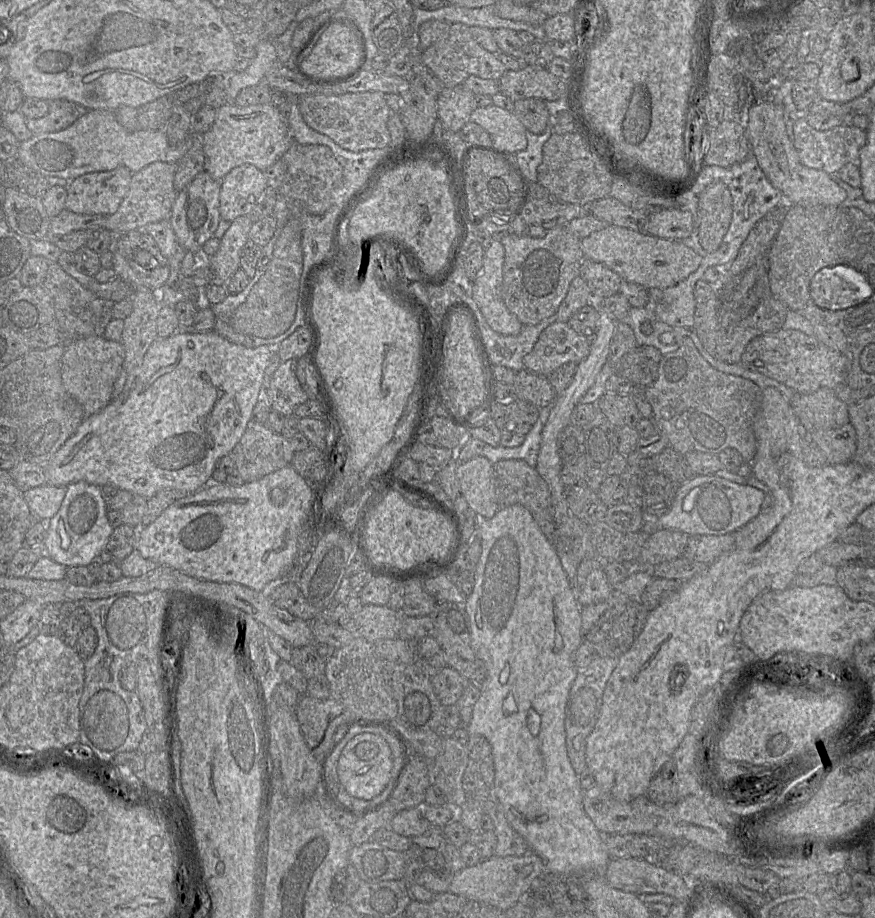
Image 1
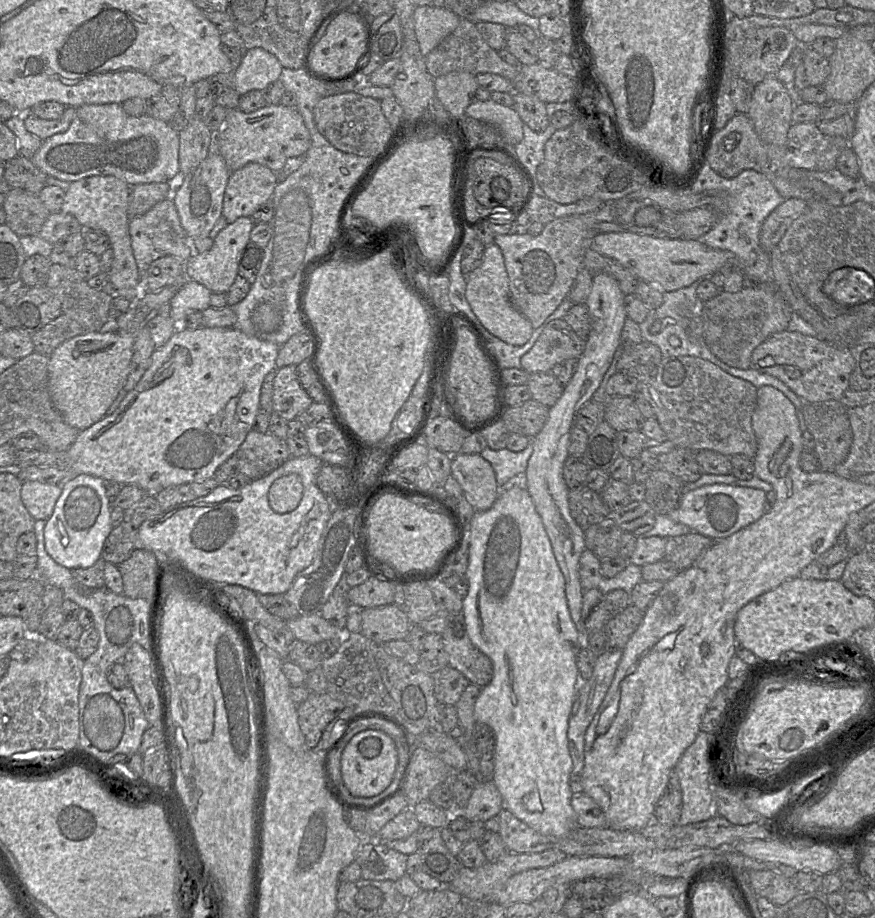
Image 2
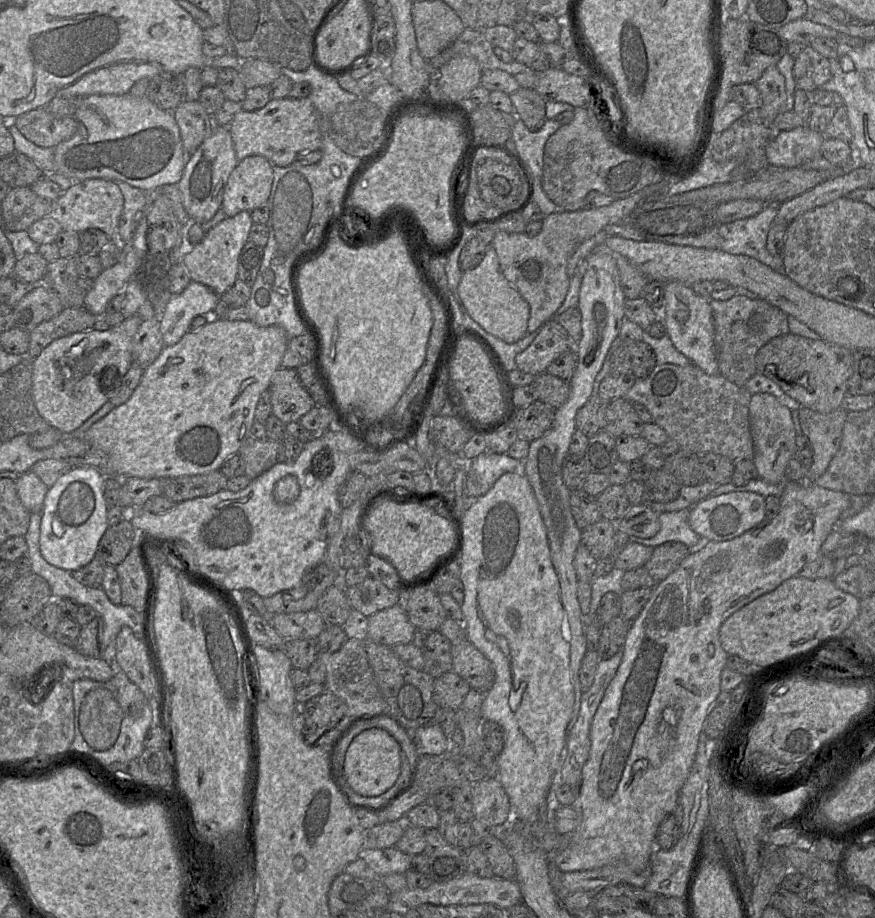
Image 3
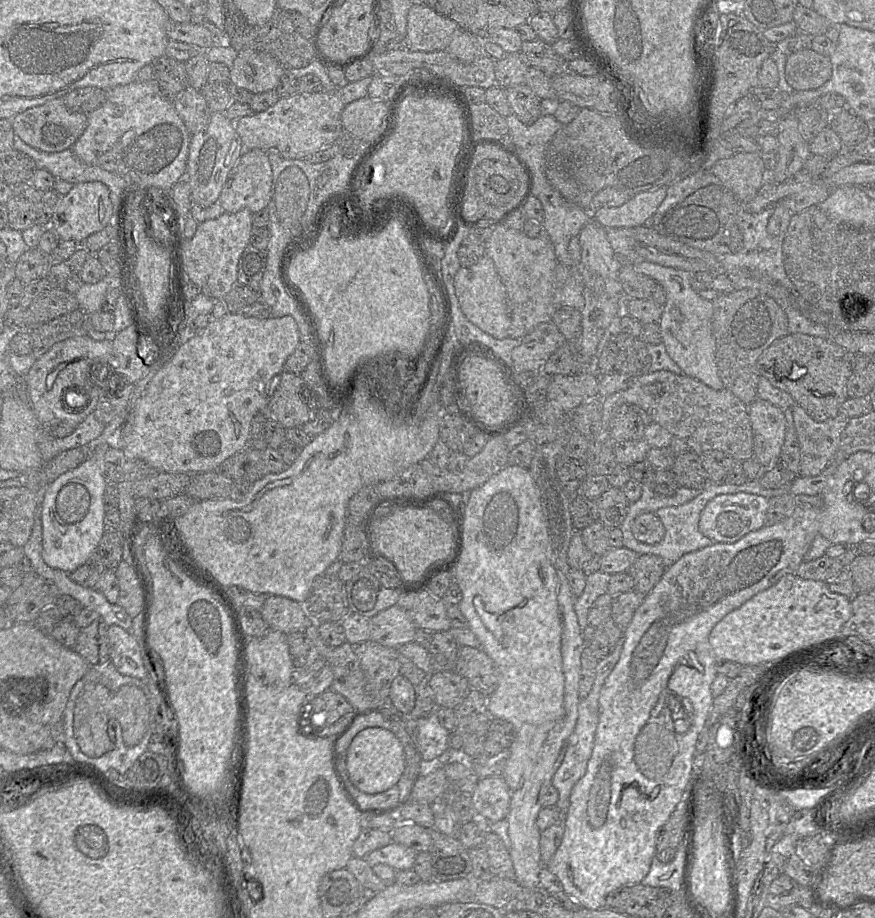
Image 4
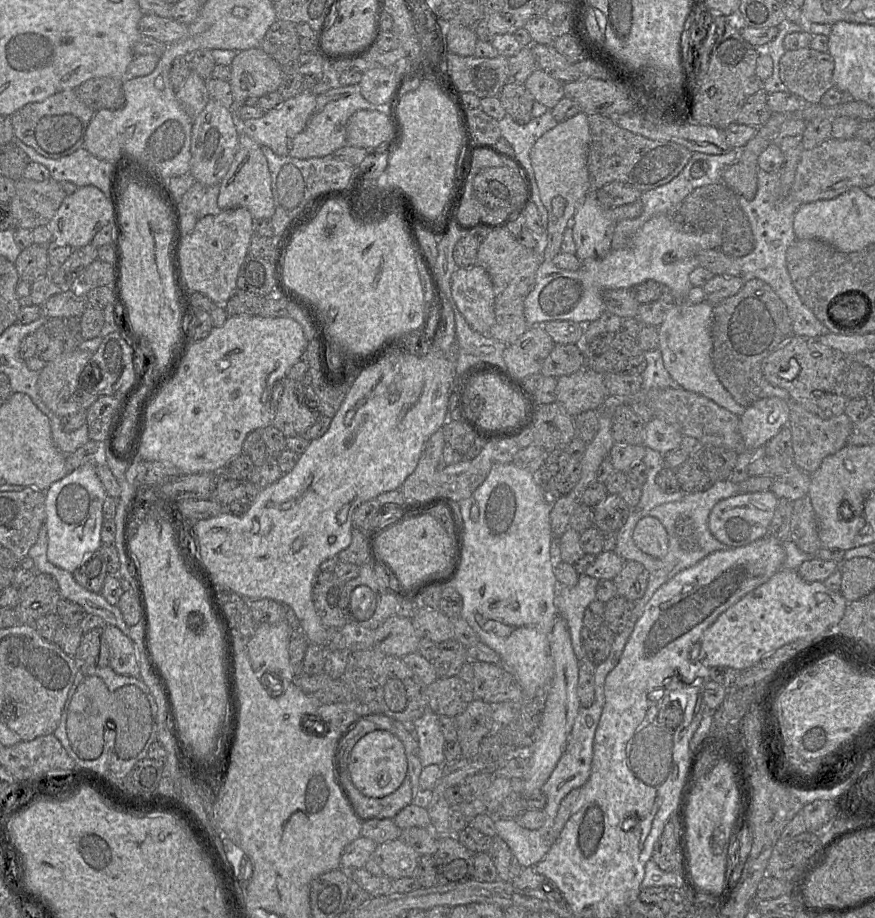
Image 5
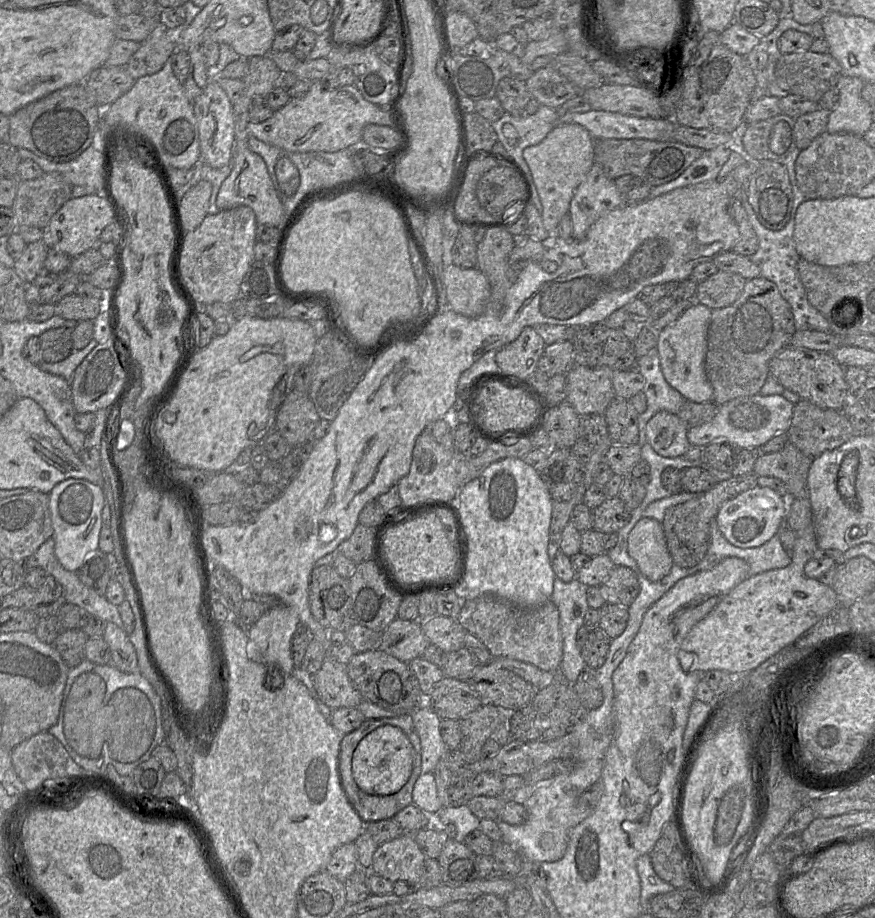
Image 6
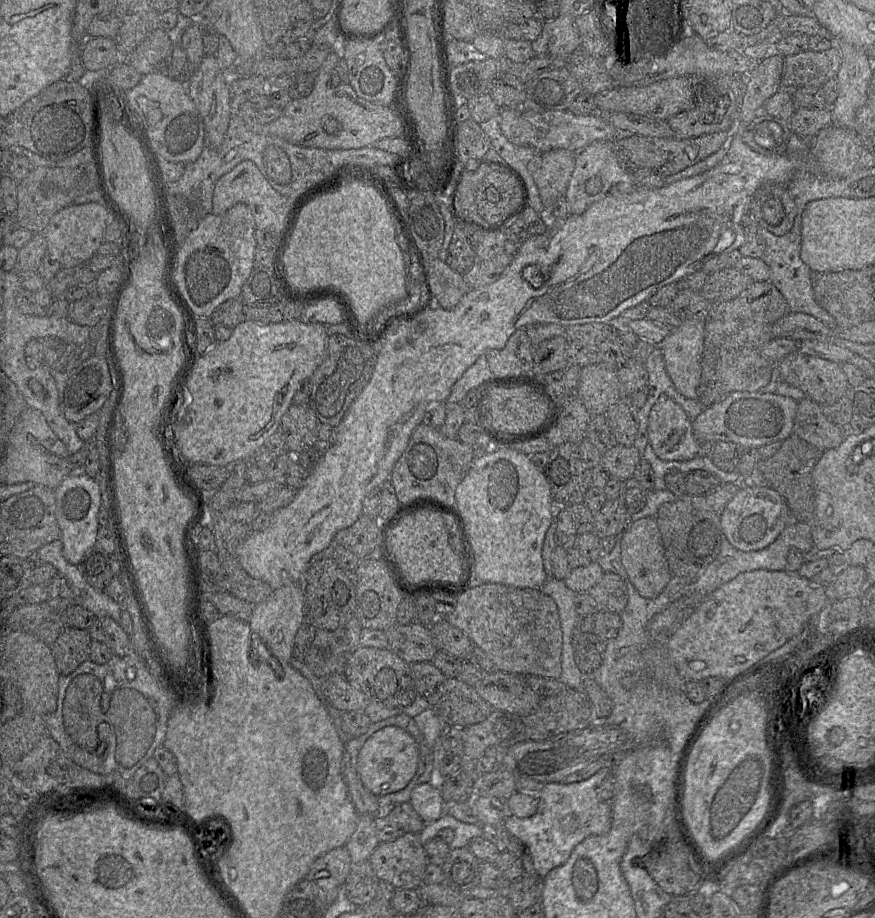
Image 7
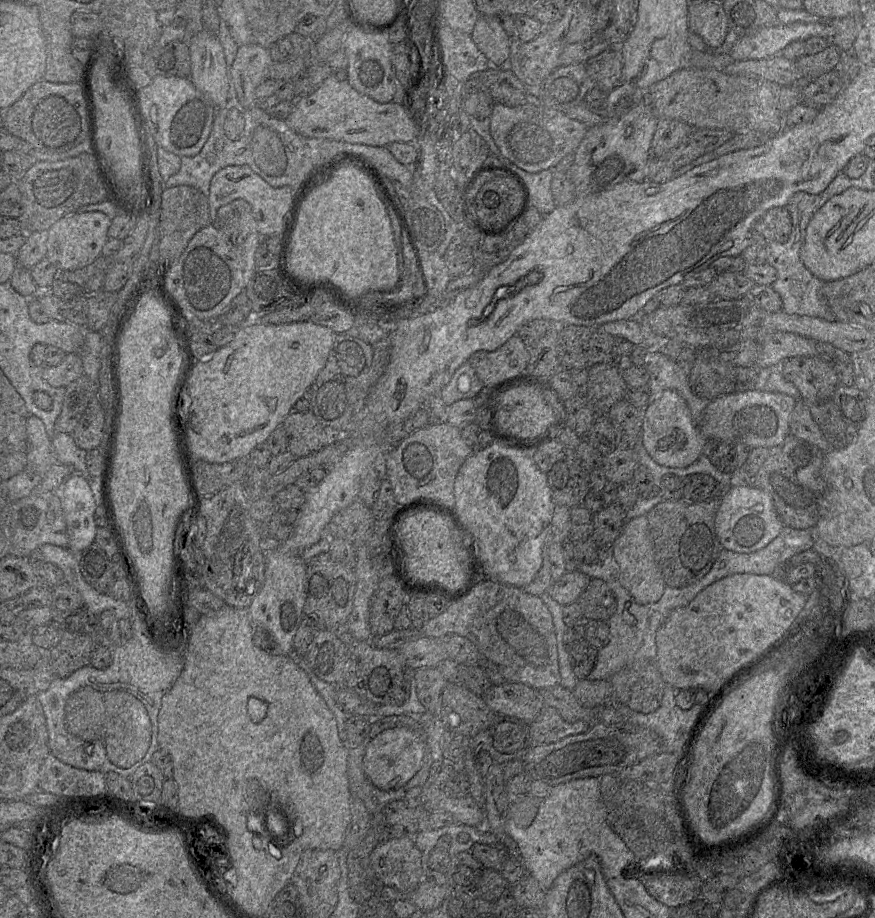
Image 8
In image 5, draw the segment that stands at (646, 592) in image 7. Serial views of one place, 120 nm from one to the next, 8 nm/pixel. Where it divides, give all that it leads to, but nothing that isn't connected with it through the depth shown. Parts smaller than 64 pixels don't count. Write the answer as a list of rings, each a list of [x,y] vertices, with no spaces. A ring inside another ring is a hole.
[[[655,517],[641,518],[633,531],[633,541],[645,554],[654,558],[664,558],[669,548],[669,538],[662,523]]]

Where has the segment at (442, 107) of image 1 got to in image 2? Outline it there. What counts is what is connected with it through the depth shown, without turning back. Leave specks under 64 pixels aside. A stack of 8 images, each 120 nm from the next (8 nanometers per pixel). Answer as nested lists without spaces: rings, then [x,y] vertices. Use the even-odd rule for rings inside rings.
[[[453,71],[435,78],[435,96],[450,114],[449,121],[459,126],[466,108],[475,101],[478,89],[476,75]]]

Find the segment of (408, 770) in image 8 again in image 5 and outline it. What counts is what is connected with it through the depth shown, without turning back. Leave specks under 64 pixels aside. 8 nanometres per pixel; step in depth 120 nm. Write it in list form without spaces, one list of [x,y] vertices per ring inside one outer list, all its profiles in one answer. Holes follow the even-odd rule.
[[[375,730],[364,735],[354,746],[348,760],[348,772],[353,785],[365,796],[383,798],[396,791],[408,770],[403,743],[393,733]]]

